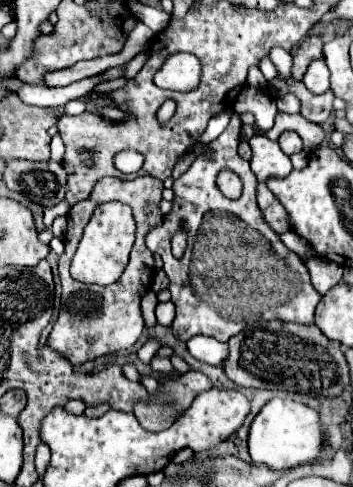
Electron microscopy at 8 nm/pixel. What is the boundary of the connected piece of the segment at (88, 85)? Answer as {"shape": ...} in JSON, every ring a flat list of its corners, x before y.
{"shape":[[122,66,113,67,100,75,96,75,96,77,88,77,88,79,76,81,76,83,66,85,66,87,56,87,56,89,24,83,24,85,18,89,18,97,20,97,24,103,30,103,30,105,58,107,58,105,66,105,68,101,74,101,74,99,84,97,86,93,90,93,100,82,120,78,123,73,124,68]]}

